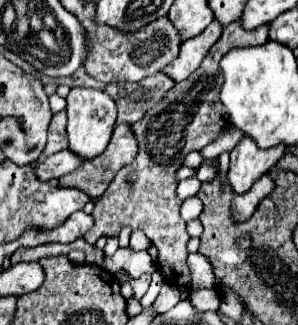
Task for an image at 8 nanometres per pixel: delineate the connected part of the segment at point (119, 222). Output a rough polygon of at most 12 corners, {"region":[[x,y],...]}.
{"region":[[227,25],[201,67],[131,125],[137,157],[83,239],[141,229],[157,271],[185,287],[177,169],[229,125],[219,61],[267,43]]}

